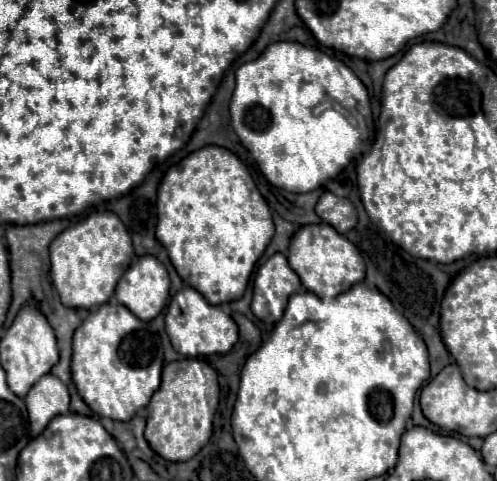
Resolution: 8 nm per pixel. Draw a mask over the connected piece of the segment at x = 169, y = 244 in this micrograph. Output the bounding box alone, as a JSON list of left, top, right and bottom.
[156,145,274,305]

